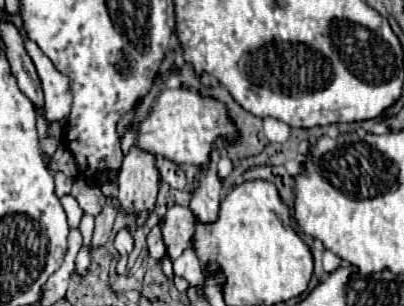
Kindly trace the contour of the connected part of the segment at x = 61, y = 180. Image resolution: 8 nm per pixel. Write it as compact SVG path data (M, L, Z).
M56 171L54 179L56 179L56 195L58 195L58 197L68 195L70 189L72 189L72 179L68 179L62 171Z

